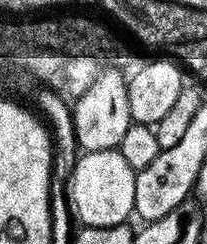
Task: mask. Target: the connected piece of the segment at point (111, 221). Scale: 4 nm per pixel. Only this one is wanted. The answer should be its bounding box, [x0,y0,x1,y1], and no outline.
[69,148,137,228]

